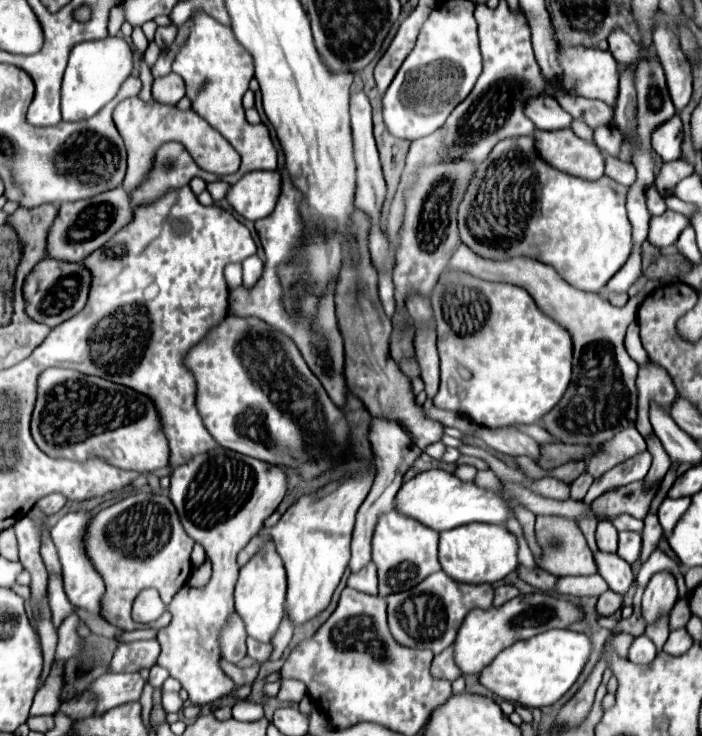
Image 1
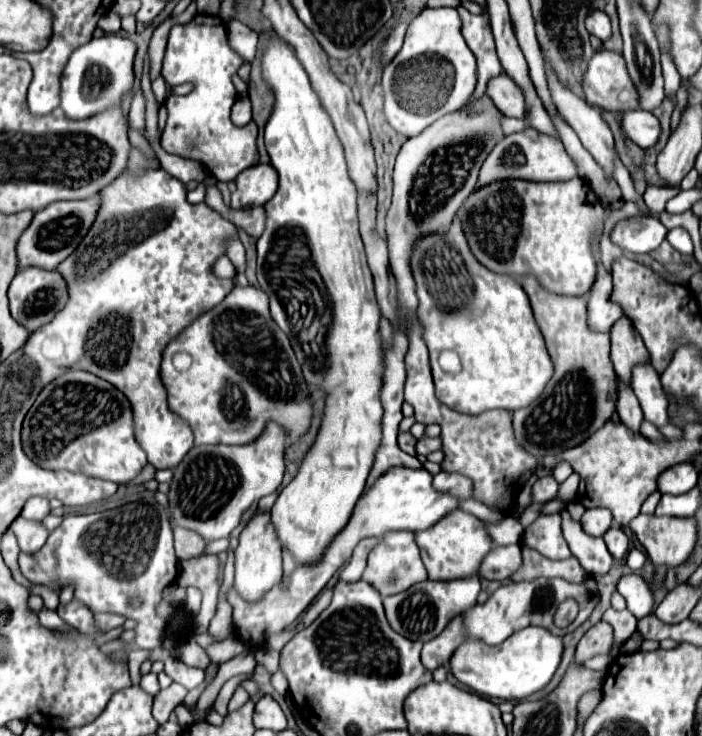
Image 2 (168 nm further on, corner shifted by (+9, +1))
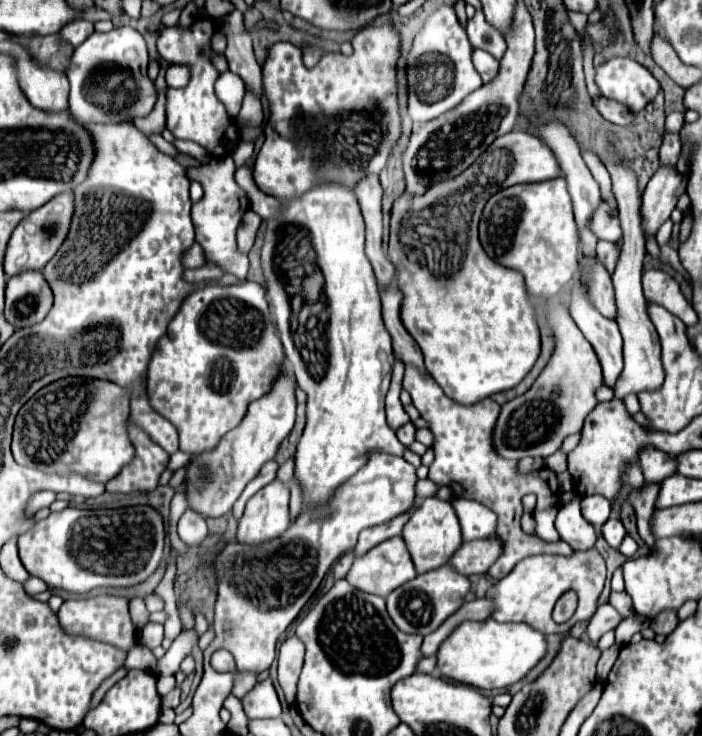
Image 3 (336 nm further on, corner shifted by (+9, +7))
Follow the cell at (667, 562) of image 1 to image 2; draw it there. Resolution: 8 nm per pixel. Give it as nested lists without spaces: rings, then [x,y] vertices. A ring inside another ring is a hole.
[[[631,549],[629,553],[627,553],[627,559],[625,559],[625,563],[627,563],[627,567],[631,569],[631,571],[639,571],[641,567],[643,567],[643,563],[645,563],[645,553],[641,553],[639,549]]]

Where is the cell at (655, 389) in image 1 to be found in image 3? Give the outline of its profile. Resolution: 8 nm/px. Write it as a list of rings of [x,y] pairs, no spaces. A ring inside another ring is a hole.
[[[581,257],[581,267],[591,269],[591,271],[585,271],[587,281],[591,281],[591,287],[589,287],[591,301],[595,303],[595,307],[599,309],[601,315],[615,321],[617,319],[617,303],[615,303],[615,289],[611,283],[611,275],[605,271],[605,267],[599,259],[591,261],[591,259]]]

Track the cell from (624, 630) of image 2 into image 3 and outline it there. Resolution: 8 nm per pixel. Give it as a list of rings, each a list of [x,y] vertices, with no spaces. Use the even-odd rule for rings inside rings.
[[[623,591],[623,593],[611,593],[611,599],[609,599],[609,603],[621,613],[621,617],[625,619],[625,617],[629,617],[631,613],[633,613],[633,609],[631,609],[631,597]]]

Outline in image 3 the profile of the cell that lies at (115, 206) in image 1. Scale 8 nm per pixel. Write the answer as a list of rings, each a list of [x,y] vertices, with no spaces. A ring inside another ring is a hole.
[[[71,193],[57,195],[49,203],[45,203],[43,207],[31,211],[15,227],[15,231],[11,235],[11,241],[9,241],[7,253],[5,253],[5,263],[3,263],[5,275],[13,277],[13,275],[17,275],[21,271],[27,271],[27,269],[43,269],[53,259],[53,255],[57,253],[61,243],[65,241],[65,237],[69,233],[69,227],[71,227],[73,211],[75,211],[75,201],[73,201]]]

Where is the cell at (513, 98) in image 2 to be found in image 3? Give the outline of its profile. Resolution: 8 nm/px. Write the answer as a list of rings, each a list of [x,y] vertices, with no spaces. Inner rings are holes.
[[[475,49],[473,65],[479,71],[483,83],[493,81],[497,77],[497,73],[499,73],[499,61],[493,55],[489,55],[487,51],[481,51],[481,49]]]

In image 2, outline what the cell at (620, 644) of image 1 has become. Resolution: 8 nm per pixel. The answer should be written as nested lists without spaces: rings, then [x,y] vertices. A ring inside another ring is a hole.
[[[599,621],[595,623],[579,641],[577,653],[575,653],[575,663],[585,663],[587,659],[599,655],[599,653],[609,653],[613,643],[613,629],[609,623]]]

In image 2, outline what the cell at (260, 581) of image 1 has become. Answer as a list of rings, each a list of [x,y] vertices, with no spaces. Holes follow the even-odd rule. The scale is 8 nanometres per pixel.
[[[255,513],[251,521],[239,535],[239,545],[235,549],[235,589],[247,601],[259,601],[275,583],[281,581],[283,567],[281,567],[281,543],[271,523],[271,515]]]

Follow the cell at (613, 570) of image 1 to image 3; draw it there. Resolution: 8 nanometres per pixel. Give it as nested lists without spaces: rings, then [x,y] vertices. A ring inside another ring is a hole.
[[[579,497],[567,505],[561,505],[555,529],[559,531],[561,539],[571,545],[575,551],[587,551],[595,547],[597,533],[595,529],[583,519],[581,509],[579,509]]]

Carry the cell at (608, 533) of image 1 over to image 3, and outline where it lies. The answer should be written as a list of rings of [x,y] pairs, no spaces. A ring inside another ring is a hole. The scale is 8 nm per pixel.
[[[603,495],[583,497],[583,499],[581,499],[581,511],[583,511],[583,517],[599,531],[599,529],[603,527],[603,523],[609,519],[611,503],[609,503],[609,499],[605,499]]]

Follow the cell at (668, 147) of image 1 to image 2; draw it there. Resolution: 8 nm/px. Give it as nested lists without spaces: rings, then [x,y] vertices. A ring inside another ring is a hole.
[[[623,111],[621,113],[621,127],[625,135],[639,147],[651,147],[655,139],[659,139],[659,121],[649,111]]]

